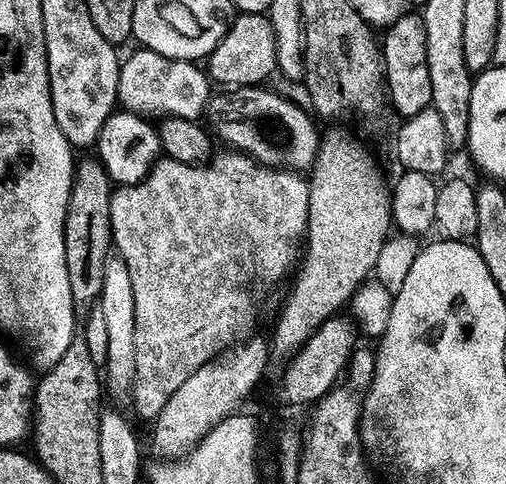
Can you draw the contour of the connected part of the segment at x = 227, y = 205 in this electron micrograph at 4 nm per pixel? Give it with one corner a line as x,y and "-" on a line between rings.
220,150
203,165
161,157
152,164
150,173
142,182
129,187
117,186
110,197
110,225
114,251
124,259
130,271
134,293
134,348
137,371
131,384
130,399
136,402
137,413
148,421
155,420
156,416
162,413
166,401
174,397
182,381
189,379
213,359
223,356
237,341
249,338
247,319
256,307
256,291
274,286
287,273
288,266
297,262
298,252
308,229
308,184
303,174
291,169
277,169
275,166
265,167
264,164
256,162
251,155
245,155
243,151

